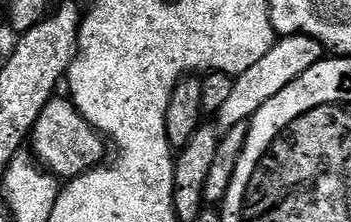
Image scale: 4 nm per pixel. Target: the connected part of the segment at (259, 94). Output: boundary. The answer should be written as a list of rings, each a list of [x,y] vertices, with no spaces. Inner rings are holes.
[[[282,36],[251,66],[251,70],[243,70],[243,74],[236,77],[231,86],[231,94],[223,105],[223,110],[215,113],[215,124],[222,133],[229,132],[231,126],[239,126],[239,122],[250,121],[264,104],[271,102],[279,90],[283,90],[295,78],[307,74],[311,66],[315,66],[320,60],[326,59],[327,49],[320,44],[314,36]]]

